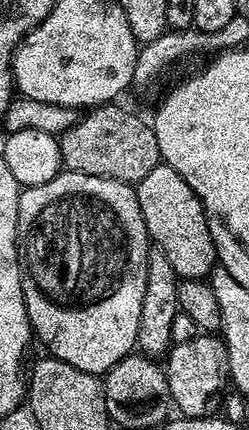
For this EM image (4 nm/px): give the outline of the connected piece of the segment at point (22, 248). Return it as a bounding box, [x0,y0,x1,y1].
[16,171,150,375]

